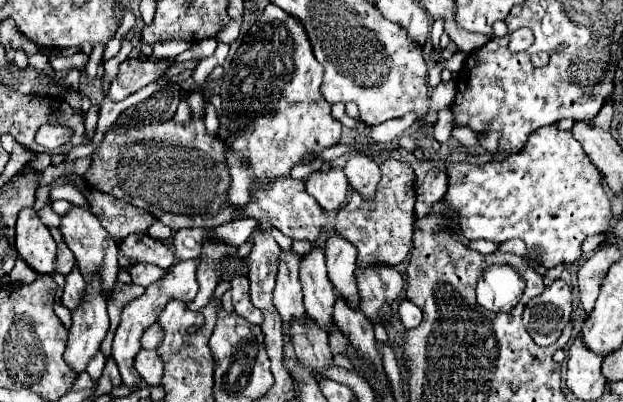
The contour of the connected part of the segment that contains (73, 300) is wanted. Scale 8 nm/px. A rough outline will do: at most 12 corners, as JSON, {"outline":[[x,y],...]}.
{"outline":[[77,270],[67,276],[63,306],[75,312],[85,296],[85,280]]}

